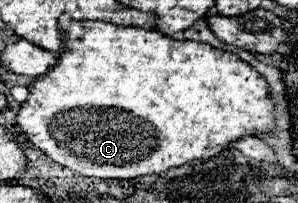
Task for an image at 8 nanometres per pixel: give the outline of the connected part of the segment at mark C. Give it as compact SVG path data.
M67 16L59 20L59 28L65 32L65 46L63 52L57 58L55 68L37 78L35 84L31 86L31 96L29 100L21 106L17 114L17 124L21 130L27 134L27 138L41 148L47 156L51 156L57 164L63 164L71 168L77 174L83 176L95 176L95 178L137 178L145 174L163 174L169 168L183 166L191 160L207 160L213 158L221 152L229 150L229 144L247 138L247 136L257 136L263 132L273 132L277 128L275 124L275 100L269 94L269 84L267 80L247 62L243 62L237 54L225 52L219 48L213 48L203 42L193 42L193 40L173 40L171 36L165 36L157 30L149 28L135 28L135 26L117 26L117 24L107 24L107 22L73 22Z

